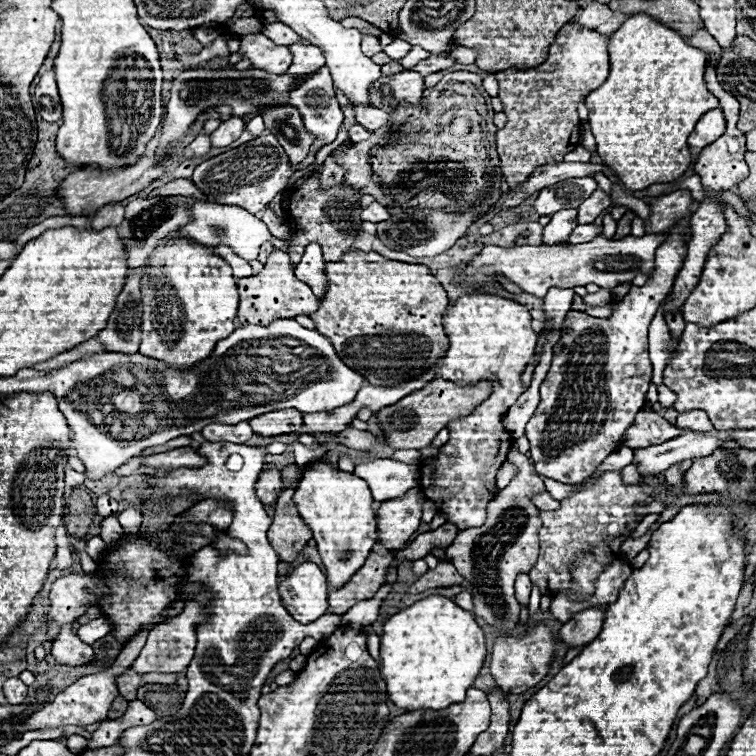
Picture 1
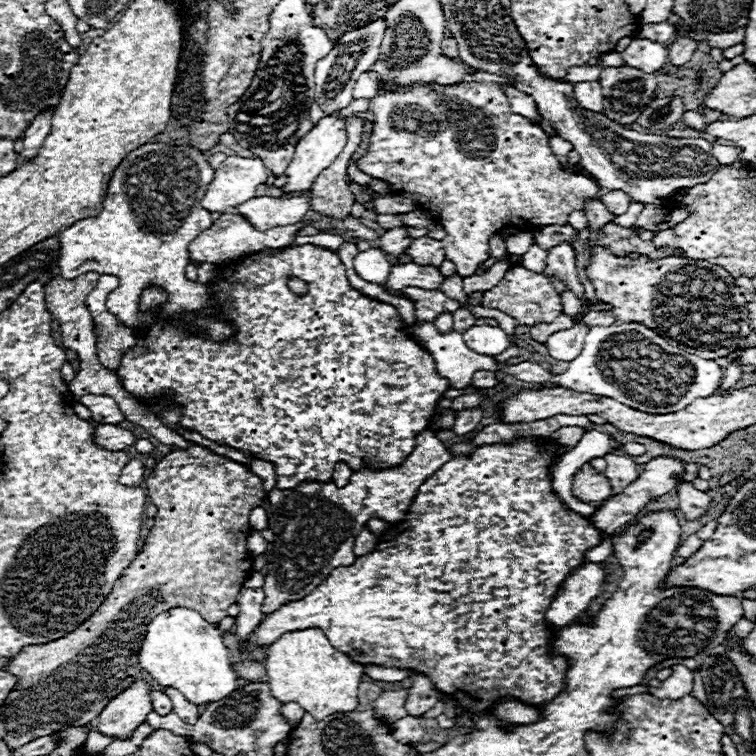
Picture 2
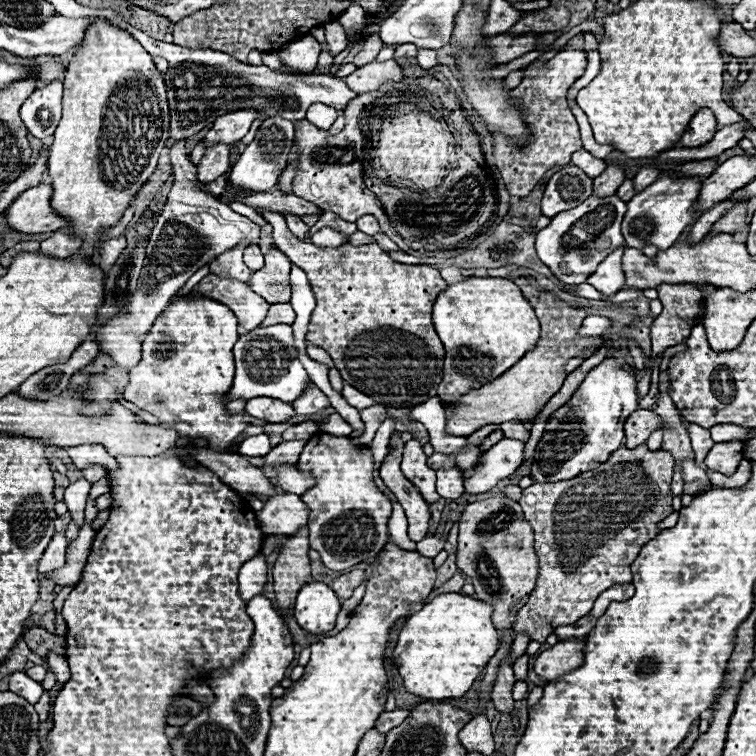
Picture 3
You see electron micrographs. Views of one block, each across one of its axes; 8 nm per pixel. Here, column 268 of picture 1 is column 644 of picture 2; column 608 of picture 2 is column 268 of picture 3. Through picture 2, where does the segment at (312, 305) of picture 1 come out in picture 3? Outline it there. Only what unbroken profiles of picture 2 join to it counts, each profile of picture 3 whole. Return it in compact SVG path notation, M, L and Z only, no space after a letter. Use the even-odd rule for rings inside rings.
M278 248L270 250L266 254L266 264L262 270L252 272L250 288L262 296L268 304L280 304L290 302L292 298L292 286L290 286L290 260L286 254L282 254Z

